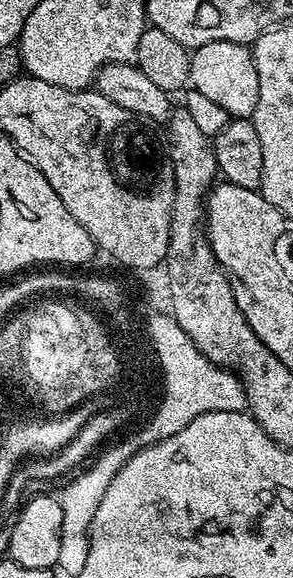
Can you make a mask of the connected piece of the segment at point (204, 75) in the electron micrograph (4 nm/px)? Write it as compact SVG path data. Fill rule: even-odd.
M214 42L197 48L191 54L190 85L201 96L225 108L231 118L251 118L257 108L257 68L254 53L236 42Z

